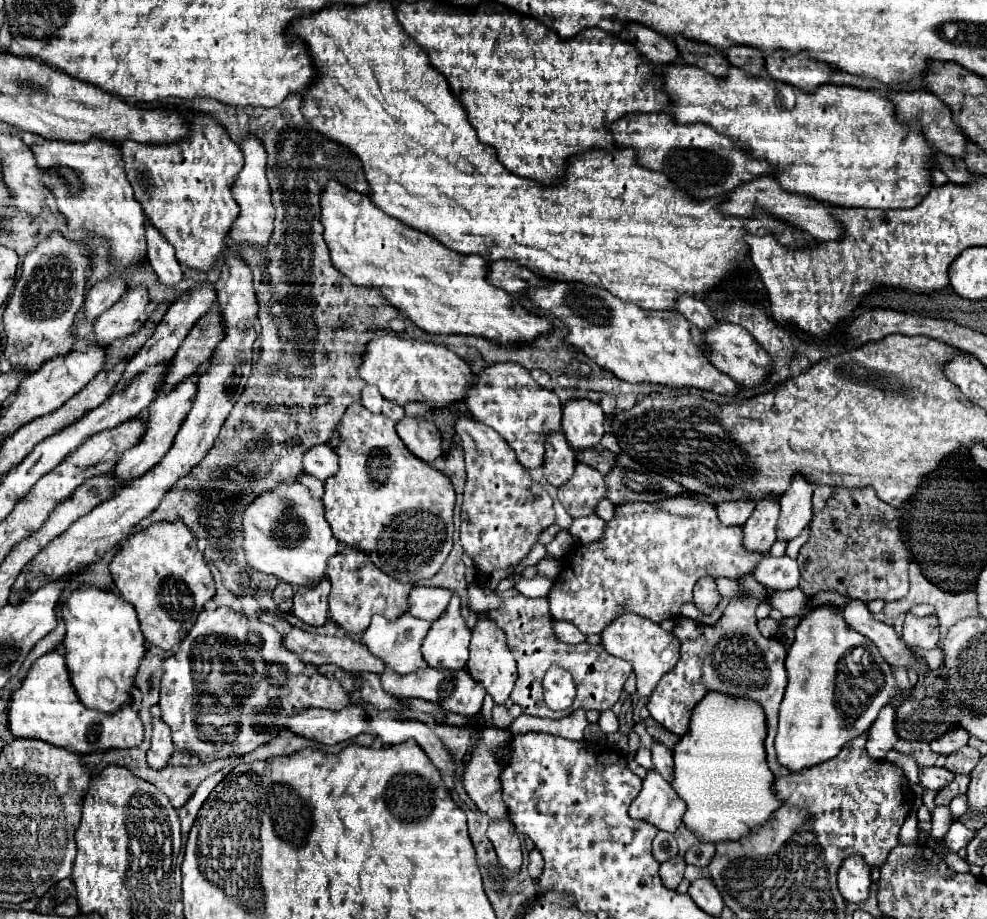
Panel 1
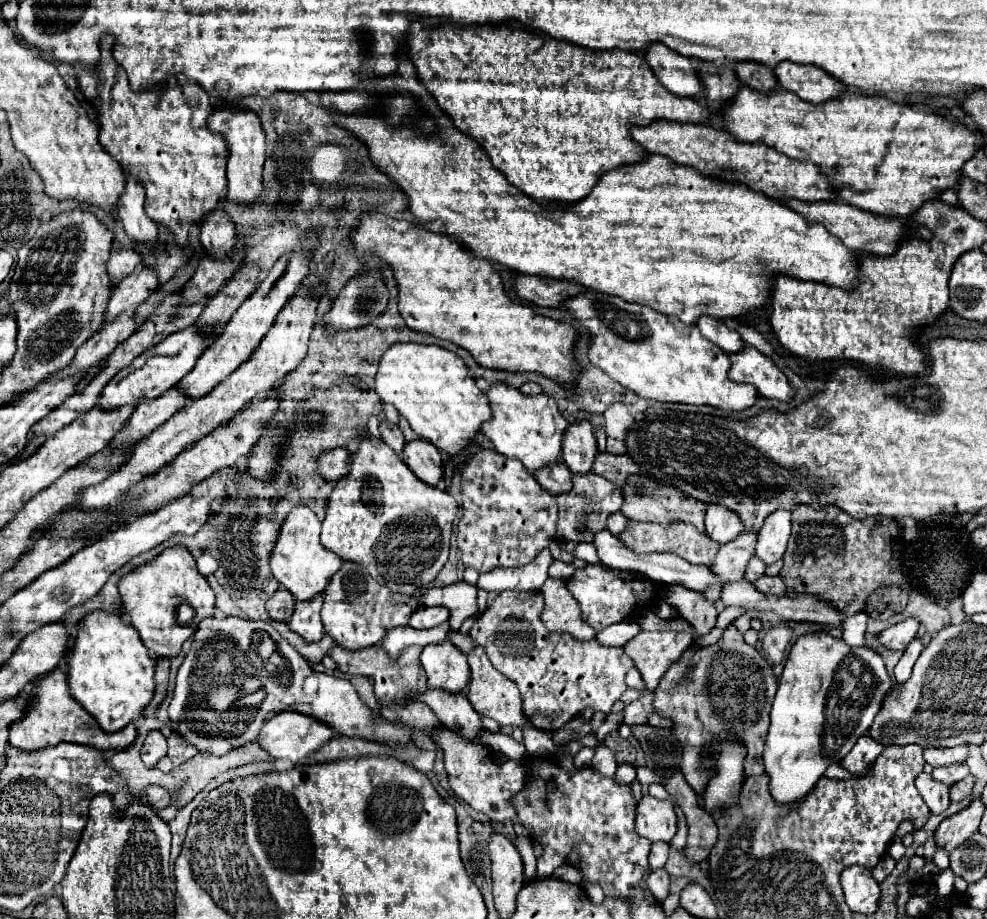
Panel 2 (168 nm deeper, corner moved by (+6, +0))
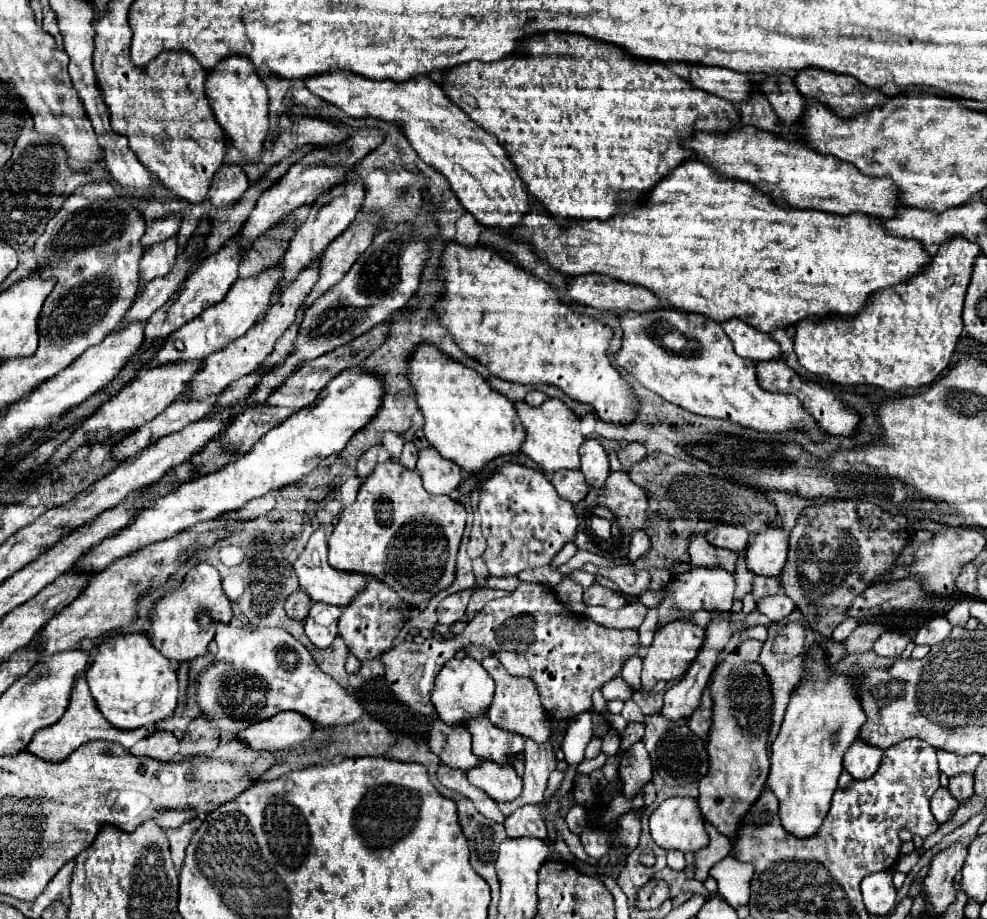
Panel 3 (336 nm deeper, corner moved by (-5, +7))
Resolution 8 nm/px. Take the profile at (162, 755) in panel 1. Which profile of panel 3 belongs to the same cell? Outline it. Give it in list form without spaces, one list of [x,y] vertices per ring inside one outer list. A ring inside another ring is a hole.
[[[155,731],[149,737],[149,745],[147,745],[147,755],[153,759],[161,759],[161,761],[169,761],[177,755],[179,751],[179,739],[169,733],[169,731]]]

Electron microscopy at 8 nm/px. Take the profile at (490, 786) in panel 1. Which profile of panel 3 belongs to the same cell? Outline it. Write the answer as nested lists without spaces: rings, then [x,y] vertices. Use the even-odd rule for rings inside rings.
[[[481,759],[479,765],[467,771],[467,781],[499,803],[515,801],[523,791],[523,779],[517,775],[511,763]]]

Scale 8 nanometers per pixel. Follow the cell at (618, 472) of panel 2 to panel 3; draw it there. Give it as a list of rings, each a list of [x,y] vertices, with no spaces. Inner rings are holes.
[[[651,453],[629,469],[629,479],[645,489],[649,495],[647,509],[647,535],[651,539],[651,549],[641,555],[633,565],[637,569],[667,567],[667,561],[689,561],[687,559],[687,537],[691,533],[703,531],[699,523],[711,519],[715,523],[737,523],[745,525],[749,533],[759,533],[765,529],[767,519],[777,525],[777,509],[765,493],[747,489],[743,485],[731,485],[729,481],[715,481],[707,469],[691,465],[679,457],[665,453]]]

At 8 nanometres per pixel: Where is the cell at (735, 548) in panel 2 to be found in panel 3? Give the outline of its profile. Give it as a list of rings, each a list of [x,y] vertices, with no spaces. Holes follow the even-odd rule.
[[[723,565],[717,567],[695,567],[689,573],[679,573],[673,575],[671,583],[667,585],[667,595],[665,601],[659,605],[659,623],[665,625],[675,619],[671,613],[673,609],[681,611],[697,611],[697,609],[719,609],[719,611],[731,611],[733,603],[733,593],[735,593],[735,573],[727,571]]]

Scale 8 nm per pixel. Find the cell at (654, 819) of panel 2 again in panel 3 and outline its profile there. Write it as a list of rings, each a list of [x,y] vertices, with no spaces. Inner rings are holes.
[[[671,797],[663,801],[649,819],[651,837],[663,849],[695,851],[707,845],[703,815],[691,797]]]

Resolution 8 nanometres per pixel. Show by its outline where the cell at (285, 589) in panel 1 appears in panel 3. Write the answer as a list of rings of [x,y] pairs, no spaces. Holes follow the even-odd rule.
[[[301,589],[291,593],[285,601],[285,613],[291,617],[291,619],[299,619],[303,621],[309,613],[309,607],[311,607],[311,599],[307,597],[307,593],[303,593]]]

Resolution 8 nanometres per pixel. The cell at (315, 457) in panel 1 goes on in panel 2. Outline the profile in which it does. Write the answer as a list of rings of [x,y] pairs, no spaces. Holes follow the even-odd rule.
[[[336,448],[330,452],[324,452],[320,456],[320,474],[328,480],[328,482],[336,482],[340,480],[340,476],[348,474],[348,462],[350,462],[350,450],[348,448]]]

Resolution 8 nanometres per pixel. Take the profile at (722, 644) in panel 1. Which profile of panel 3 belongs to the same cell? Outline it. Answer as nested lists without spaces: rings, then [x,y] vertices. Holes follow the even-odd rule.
[[[729,651],[725,661],[717,665],[711,681],[713,717],[707,735],[709,773],[699,781],[699,807],[703,817],[721,833],[735,833],[739,817],[747,813],[747,805],[759,797],[769,775],[769,731],[773,693],[771,681],[759,661],[741,659],[739,651]]]

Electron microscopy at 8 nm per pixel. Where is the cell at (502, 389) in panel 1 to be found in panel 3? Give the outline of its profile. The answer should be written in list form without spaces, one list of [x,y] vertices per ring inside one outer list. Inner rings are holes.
[[[547,399],[539,407],[531,407],[525,401],[515,401],[513,405],[525,427],[525,441],[521,443],[525,455],[529,455],[545,473],[579,469],[579,445],[585,437],[579,429],[579,417],[561,399]]]

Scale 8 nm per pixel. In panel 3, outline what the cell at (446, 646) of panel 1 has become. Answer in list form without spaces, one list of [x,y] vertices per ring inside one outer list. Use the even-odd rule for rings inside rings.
[[[453,657],[451,661],[447,661],[441,667],[439,675],[435,677],[431,701],[433,701],[439,717],[443,717],[445,721],[459,721],[461,725],[465,725],[465,721],[469,717],[487,711],[487,705],[491,705],[493,691],[495,691],[495,683],[491,681],[491,675],[483,669],[483,665],[479,661],[475,661],[471,657],[463,657],[463,659]]]

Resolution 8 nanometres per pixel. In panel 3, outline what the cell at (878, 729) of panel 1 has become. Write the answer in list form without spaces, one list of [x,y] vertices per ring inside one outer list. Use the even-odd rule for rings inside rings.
[[[859,739],[845,753],[843,765],[851,773],[853,779],[869,779],[875,773],[875,769],[879,767],[881,757],[883,757],[883,749],[877,749],[875,745],[869,745],[867,741]]]

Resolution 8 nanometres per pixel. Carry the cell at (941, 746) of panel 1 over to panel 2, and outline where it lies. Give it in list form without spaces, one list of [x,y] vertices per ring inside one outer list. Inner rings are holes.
[[[954,746],[954,748],[928,748],[924,750],[924,760],[932,768],[956,764],[956,762],[966,762],[968,758],[968,746]]]

